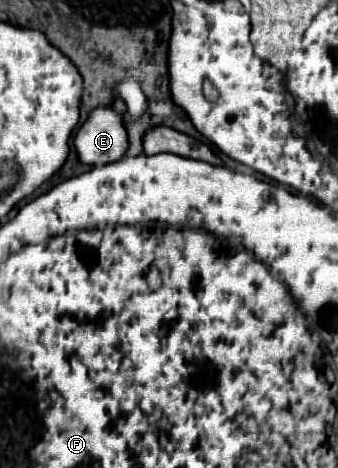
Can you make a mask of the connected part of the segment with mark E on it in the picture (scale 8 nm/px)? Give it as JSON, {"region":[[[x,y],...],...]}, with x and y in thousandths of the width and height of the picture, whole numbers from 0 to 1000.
{"region":[[[340,214],[322,231],[293,231],[269,239],[257,261],[216,295],[216,312],[240,350],[305,355],[370,333],[382,308],[376,282],[358,261],[364,239],[370,222],[358,214]]]}

